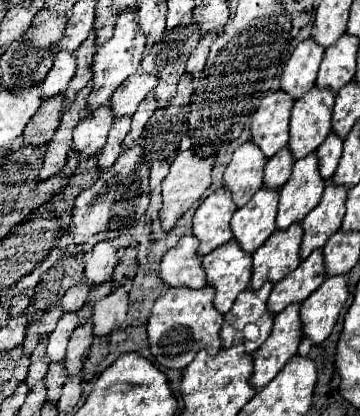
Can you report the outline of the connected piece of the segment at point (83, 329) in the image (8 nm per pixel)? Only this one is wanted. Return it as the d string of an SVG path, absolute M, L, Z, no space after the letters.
M87 321L85 325L79 325L71 339L69 339L69 345L67 345L67 353L65 353L65 373L67 377L73 377L77 373L81 373L83 369L83 361L87 357L87 349L91 347L93 343L93 333L91 333L91 321Z

